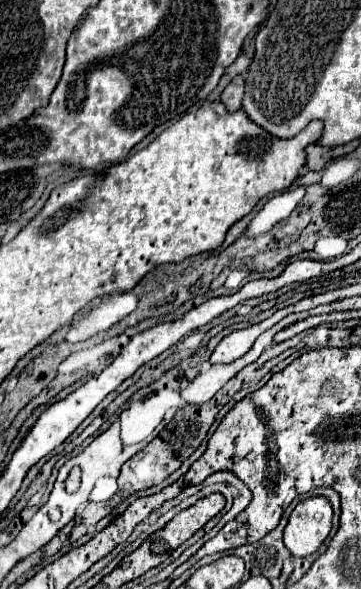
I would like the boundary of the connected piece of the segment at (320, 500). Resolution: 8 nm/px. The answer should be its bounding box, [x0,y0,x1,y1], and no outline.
[283,497,333,557]

